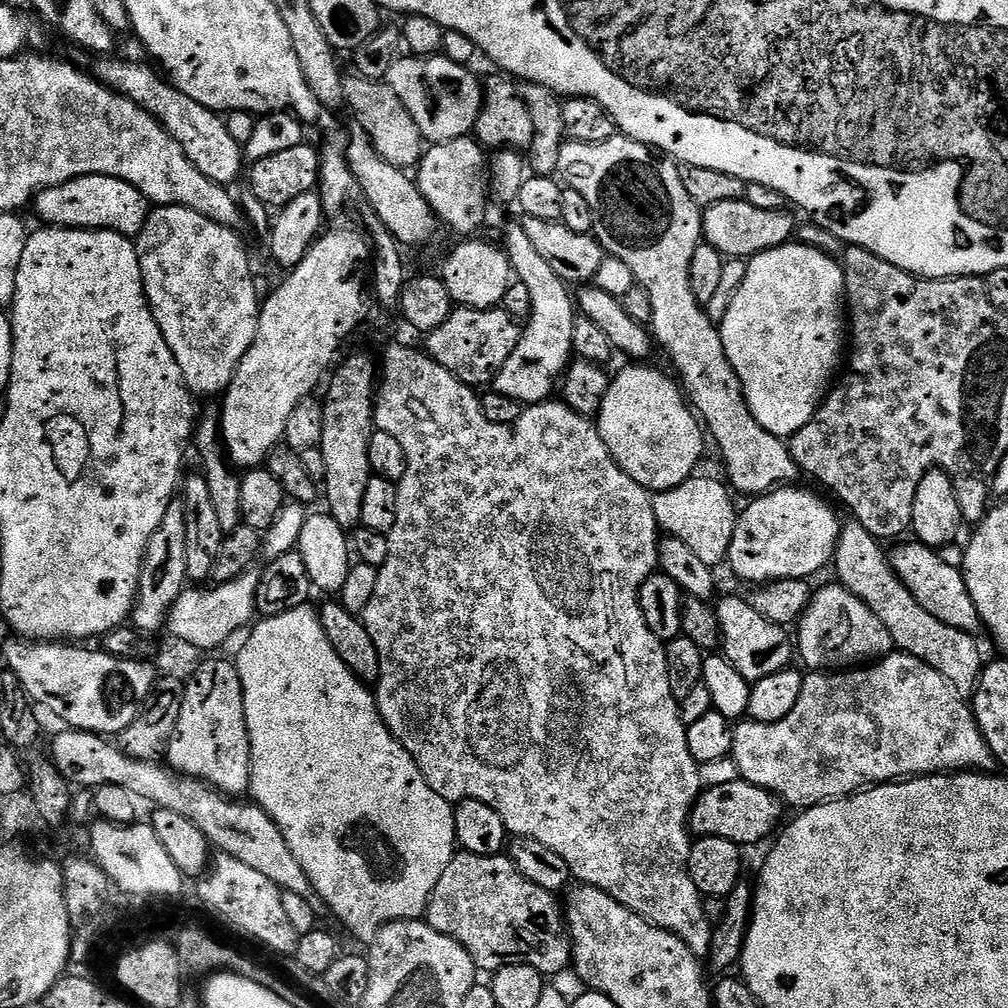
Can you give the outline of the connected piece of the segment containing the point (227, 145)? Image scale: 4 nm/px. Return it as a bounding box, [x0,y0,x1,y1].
[94,54,246,186]

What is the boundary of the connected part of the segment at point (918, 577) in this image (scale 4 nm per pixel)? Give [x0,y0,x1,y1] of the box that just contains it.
[890,542,982,633]

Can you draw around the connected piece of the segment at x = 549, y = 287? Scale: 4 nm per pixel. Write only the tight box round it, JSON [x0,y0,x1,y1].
[494,223,578,406]

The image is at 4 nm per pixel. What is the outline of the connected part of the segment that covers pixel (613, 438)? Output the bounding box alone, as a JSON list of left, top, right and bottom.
[598,362,705,493]

